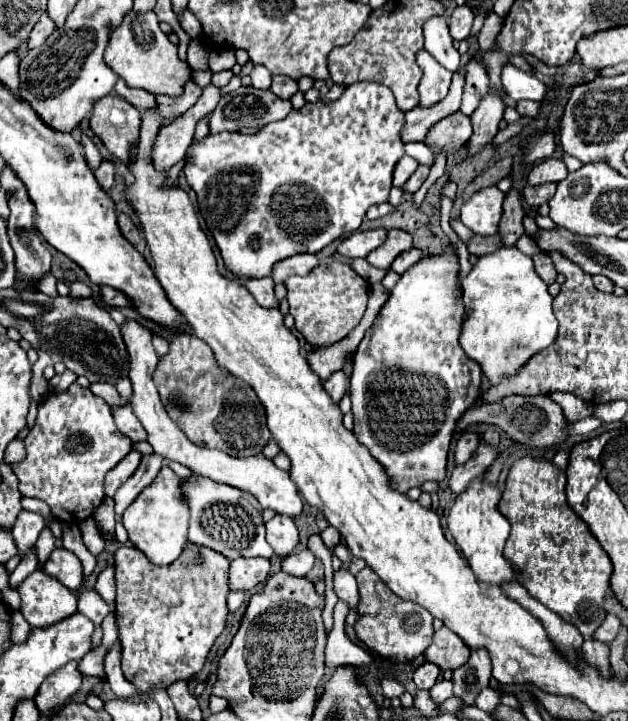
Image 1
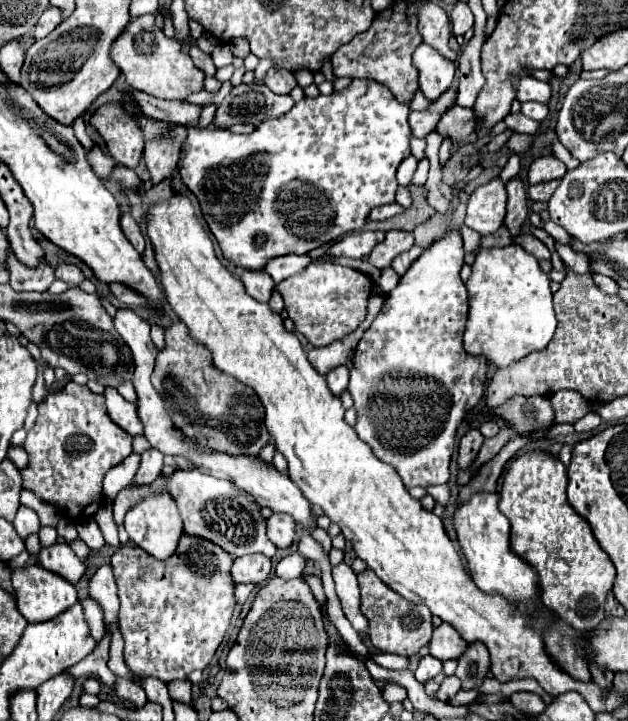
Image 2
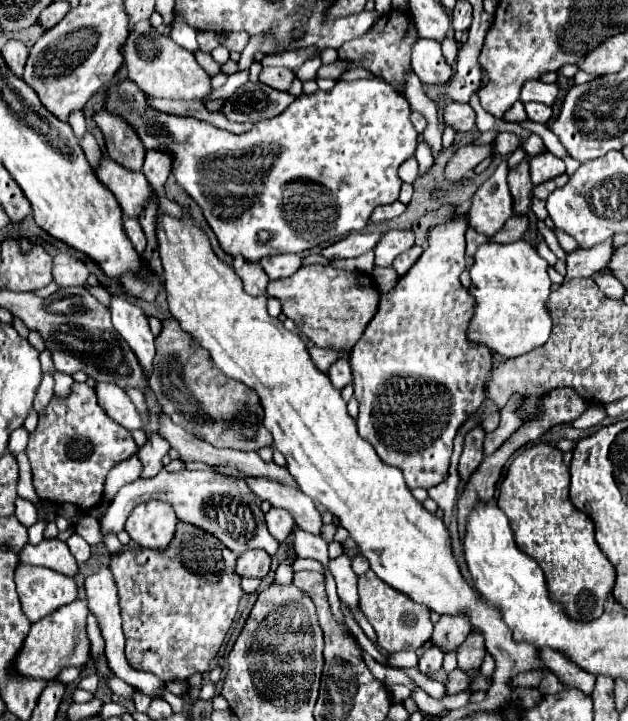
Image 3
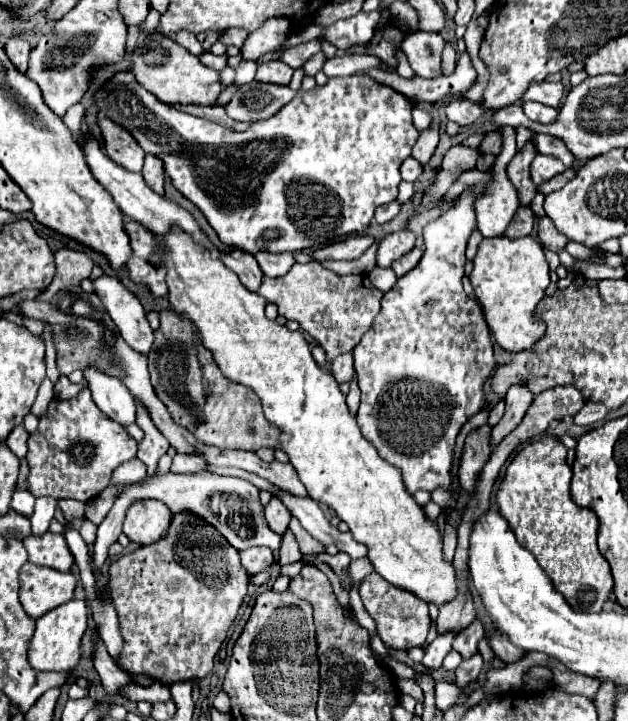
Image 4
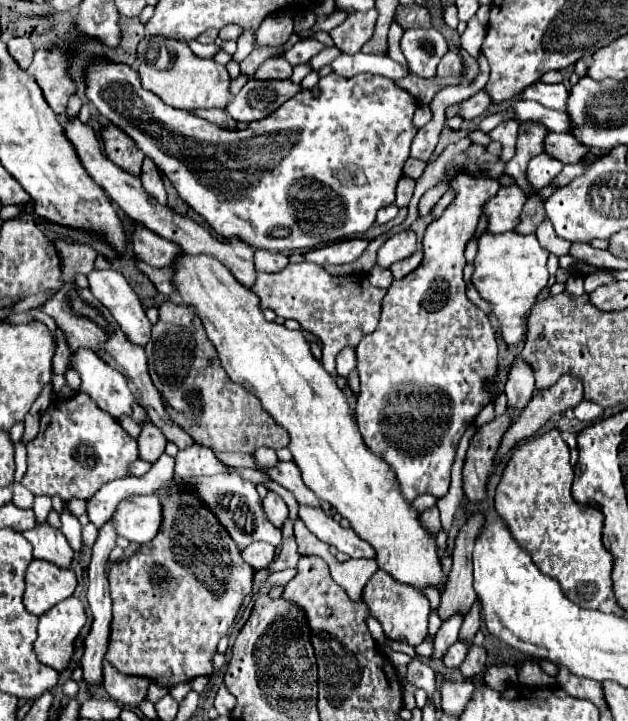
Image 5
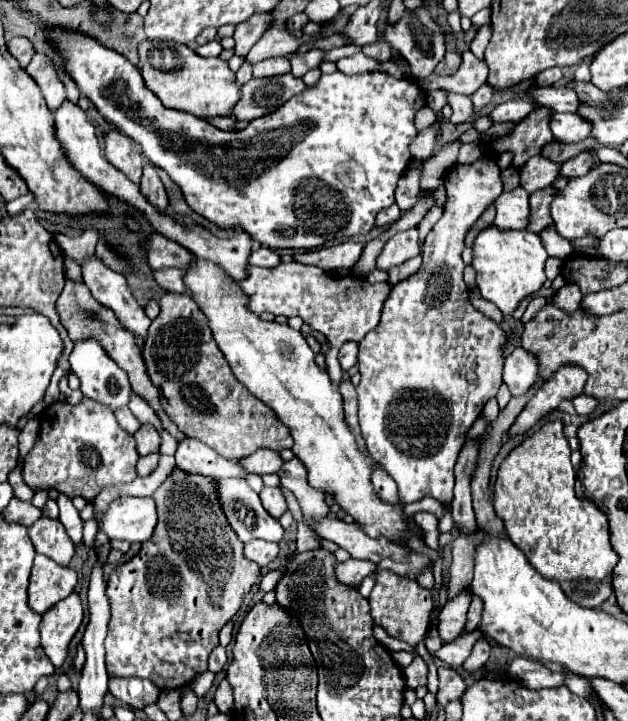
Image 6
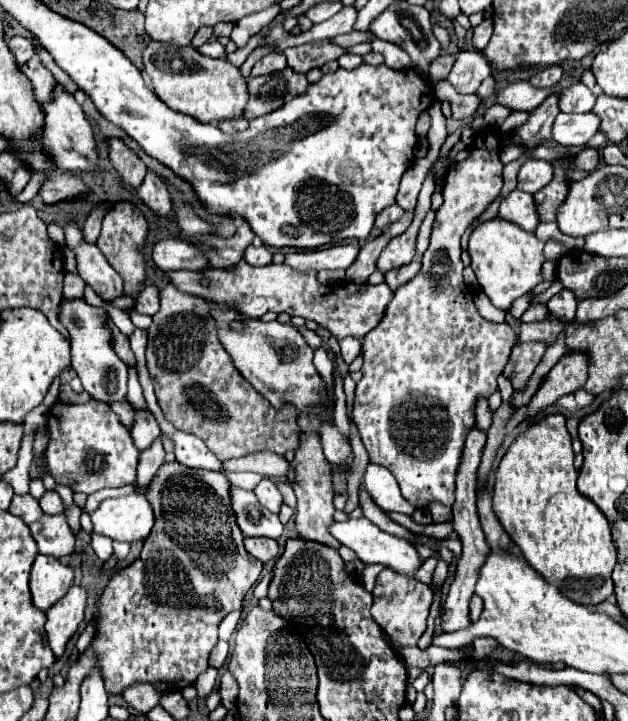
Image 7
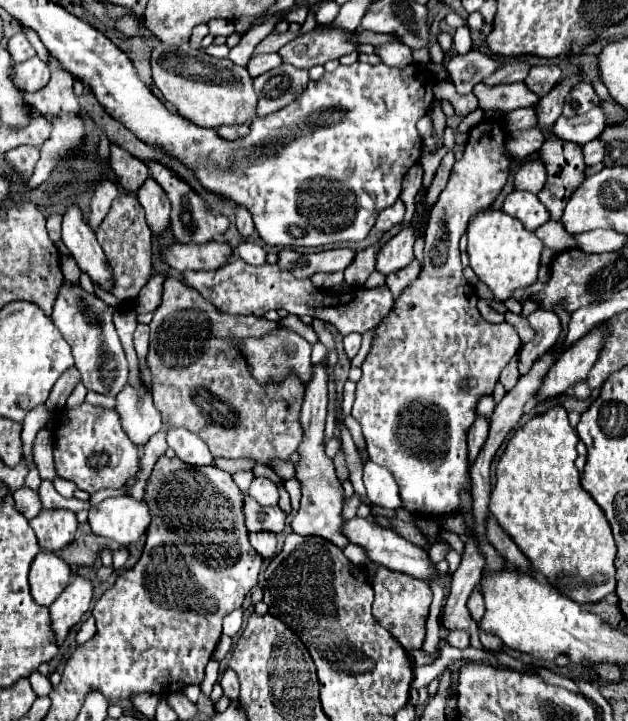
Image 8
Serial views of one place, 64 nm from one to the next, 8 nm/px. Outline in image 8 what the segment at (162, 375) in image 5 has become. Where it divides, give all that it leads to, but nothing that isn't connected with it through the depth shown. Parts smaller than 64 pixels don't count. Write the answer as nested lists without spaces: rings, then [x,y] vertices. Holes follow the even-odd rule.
[[[182,274],[168,276],[164,282],[162,304],[154,312],[150,322],[150,352],[148,366],[152,370],[152,392],[154,406],[160,410],[164,424],[172,428],[186,428],[198,434],[212,456],[220,458],[250,458],[258,464],[270,466],[274,460],[288,460],[300,446],[304,438],[304,430],[300,424],[300,408],[304,402],[304,384],[292,372],[288,378],[280,382],[260,384],[252,378],[250,366],[238,342],[246,338],[264,338],[274,332],[280,324],[270,322],[262,316],[230,316],[216,310],[210,302],[206,302],[198,290],[188,286],[182,280]]]

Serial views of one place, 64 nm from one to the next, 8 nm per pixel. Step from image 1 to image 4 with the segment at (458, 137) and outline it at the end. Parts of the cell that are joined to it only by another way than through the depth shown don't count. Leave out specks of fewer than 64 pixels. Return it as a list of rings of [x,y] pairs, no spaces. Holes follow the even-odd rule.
[[[456,100],[445,107],[445,116],[452,122],[458,122],[460,126],[470,126],[474,124],[484,112],[482,102],[470,102],[470,100]]]

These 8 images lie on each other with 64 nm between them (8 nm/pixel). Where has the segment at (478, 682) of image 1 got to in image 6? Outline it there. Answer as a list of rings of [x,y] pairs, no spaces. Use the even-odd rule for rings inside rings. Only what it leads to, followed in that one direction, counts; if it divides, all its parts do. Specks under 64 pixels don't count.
[[[472,596],[472,604],[470,604],[470,610],[468,610],[468,622],[466,622],[464,630],[472,632],[478,626],[480,618],[482,618],[482,600],[478,596]]]

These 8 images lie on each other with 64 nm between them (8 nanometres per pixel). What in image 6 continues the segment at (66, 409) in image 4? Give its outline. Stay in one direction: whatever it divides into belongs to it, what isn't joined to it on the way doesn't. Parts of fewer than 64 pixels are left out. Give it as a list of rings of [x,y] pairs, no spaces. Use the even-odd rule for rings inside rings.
[[[90,398],[72,406],[68,402],[54,402],[40,414],[40,436],[26,456],[24,480],[30,488],[56,488],[58,492],[94,498],[102,488],[114,484],[130,484],[136,480],[136,440],[116,420],[108,406],[100,406]]]

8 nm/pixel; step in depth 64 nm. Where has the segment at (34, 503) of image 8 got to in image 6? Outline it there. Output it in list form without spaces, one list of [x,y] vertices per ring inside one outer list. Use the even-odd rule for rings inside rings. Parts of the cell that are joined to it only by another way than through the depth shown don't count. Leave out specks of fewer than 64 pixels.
[[[12,498],[6,510],[2,512],[2,516],[10,518],[10,522],[22,522],[24,526],[32,526],[42,516],[42,510],[36,508],[30,500],[24,502],[24,500]]]

